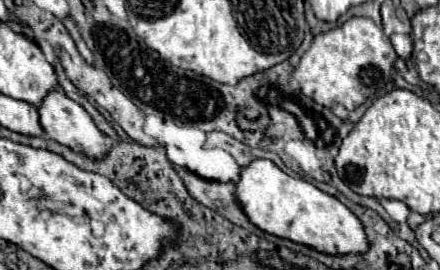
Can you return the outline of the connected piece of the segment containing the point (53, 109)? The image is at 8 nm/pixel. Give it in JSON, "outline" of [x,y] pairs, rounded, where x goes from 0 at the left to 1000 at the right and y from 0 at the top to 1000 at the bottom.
{"outline":[[[120,330],[116,344],[107,344],[107,359],[98,359],[98,374],[89,381],[84,396],[84,419],[89,419],[89,463],[98,478],[98,493],[111,507],[111,515],[125,515],[134,522],[139,537],[148,544],[189,544],[189,567],[207,589],[234,589],[248,559],[248,522],[243,522],[243,500],[234,500],[220,463],[211,456],[207,426],[180,389],[170,381],[166,367],[157,367],[143,330]]]}

